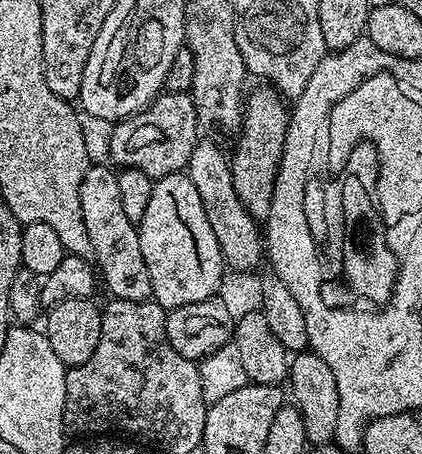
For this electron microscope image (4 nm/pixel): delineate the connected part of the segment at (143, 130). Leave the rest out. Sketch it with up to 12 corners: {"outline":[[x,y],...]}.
{"outline":[[187,92],[160,95],[111,130],[110,159],[183,172],[201,129]]}

